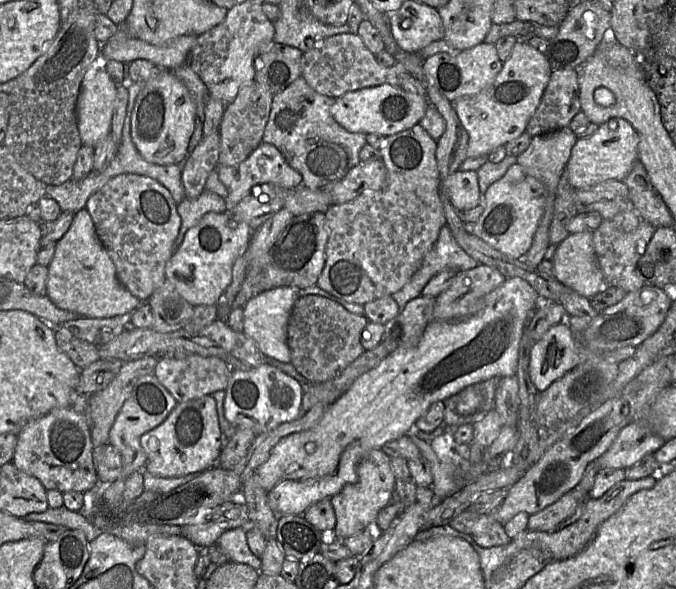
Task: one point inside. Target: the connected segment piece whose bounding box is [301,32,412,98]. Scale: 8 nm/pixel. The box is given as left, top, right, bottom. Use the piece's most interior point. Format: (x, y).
(336, 65)

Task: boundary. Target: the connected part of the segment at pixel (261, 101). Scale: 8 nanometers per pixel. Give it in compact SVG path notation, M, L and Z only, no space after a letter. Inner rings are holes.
M256 81L242 87L235 100L226 107L220 125L220 154L218 164L238 167L262 143L269 120L274 95Z

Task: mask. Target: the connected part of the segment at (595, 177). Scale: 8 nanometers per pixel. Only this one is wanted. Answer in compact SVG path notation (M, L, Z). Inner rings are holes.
M614 118L601 124L597 131L588 137L577 138L572 148L571 156L565 166L564 172L573 188L584 189L607 180L623 181L630 173L634 164L639 160L638 155L639 136L634 127L625 119Z

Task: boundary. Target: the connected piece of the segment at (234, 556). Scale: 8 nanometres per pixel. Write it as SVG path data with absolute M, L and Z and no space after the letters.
M243 528L227 530L218 538L216 545L227 556L229 562L246 564L260 571L262 560L250 550Z

